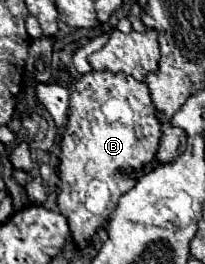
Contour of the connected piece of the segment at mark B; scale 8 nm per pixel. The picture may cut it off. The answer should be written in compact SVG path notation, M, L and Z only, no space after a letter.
M89 71L81 75L81 79L71 89L71 109L69 109L69 121L67 131L63 133L63 141L59 145L59 195L57 205L59 211L67 217L73 241L77 247L83 247L91 237L95 235L97 227L101 227L113 209L117 207L117 201L135 179L121 173L121 169L141 169L147 165L157 149L161 139L161 127L155 119L155 107L149 97L149 89L145 81L137 81L131 75L125 73L111 73L111 71Z

